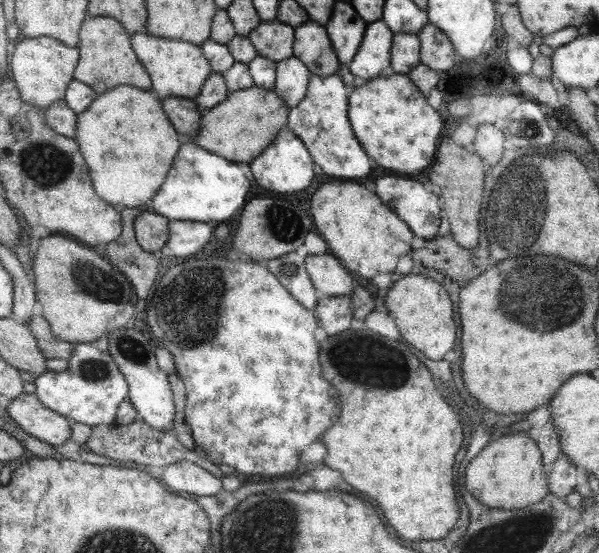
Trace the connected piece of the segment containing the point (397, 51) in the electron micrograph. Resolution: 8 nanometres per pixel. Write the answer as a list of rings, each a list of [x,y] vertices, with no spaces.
[[[393,34],[390,64],[393,73],[408,74],[420,61],[420,40],[416,34]]]

